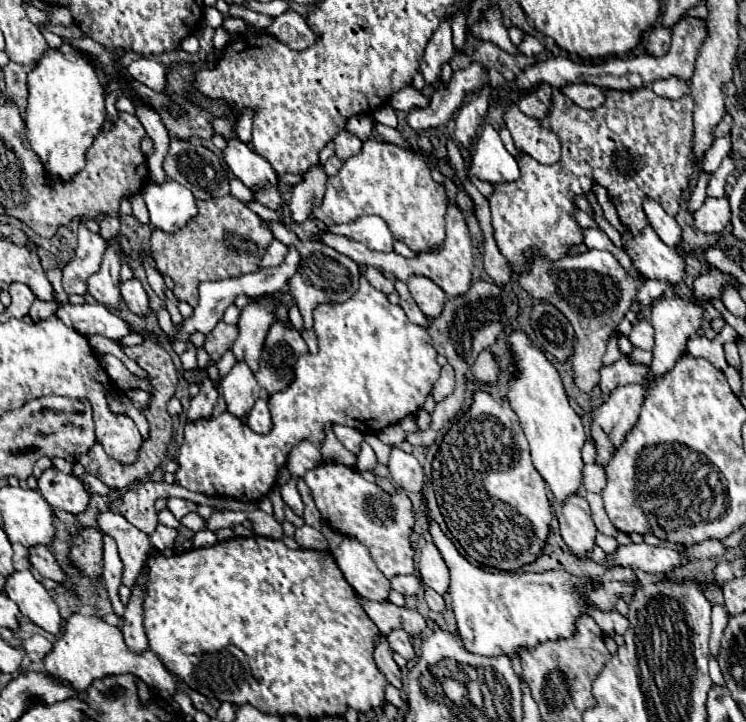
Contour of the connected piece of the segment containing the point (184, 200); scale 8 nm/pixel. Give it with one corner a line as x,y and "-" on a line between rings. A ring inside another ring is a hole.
164,181
162,185
150,183
142,195
150,211
150,223
166,233
176,233
198,215
196,197
176,181

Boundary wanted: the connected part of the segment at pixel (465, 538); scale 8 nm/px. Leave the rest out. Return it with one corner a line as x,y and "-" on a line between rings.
482,389
474,391
470,409
460,415
450,431
444,435
432,465
432,485
436,491
436,501
452,537
458,539
468,557
486,567
514,571
526,563
532,563
540,555
548,537
552,517
546,497
546,481
536,471
518,415
506,401
496,401
488,391

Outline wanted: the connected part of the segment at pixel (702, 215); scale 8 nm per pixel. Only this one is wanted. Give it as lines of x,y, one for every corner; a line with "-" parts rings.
708,197
694,213
694,229
702,233
720,233
730,221
730,203
726,197

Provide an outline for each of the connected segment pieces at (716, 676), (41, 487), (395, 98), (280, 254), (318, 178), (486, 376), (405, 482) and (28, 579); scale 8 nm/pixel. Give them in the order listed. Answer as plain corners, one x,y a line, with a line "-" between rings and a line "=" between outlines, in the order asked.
711,656
708,664
709,675
714,685
724,686
725,681
721,673
719,664
715,657
=
54,467
42,473
42,477
38,479
38,491
54,509
62,509
74,515
82,513
90,501
90,495
78,479
=
410,85
396,91
390,99
390,107
400,109
400,111
410,111
414,107
424,107
424,105
428,105
428,97
=
272,241
272,245
268,247
268,251
264,253
264,257
260,259
260,267
276,267
276,265
280,265
280,261
284,259
284,255
286,255
286,245
284,243
280,243
280,241
=
316,167
304,175
304,183
294,185
292,199
290,199
288,207
290,207
290,217
296,225
310,219
312,209
316,209
320,205
326,179
328,179
328,175
324,173
324,169
=
488,351
480,353
478,359
472,365
472,375
476,377
476,381
480,381
480,383
494,383
496,381
496,373
498,373
498,367
496,367
494,357
=
392,447
388,471
398,487
402,487
408,493
420,493
420,489
422,489
422,465
416,461
414,455
=
28,569
10,573
4,583
4,593
18,605
20,613
28,617
32,623
36,623
48,633
60,633
62,619
58,613
58,605

